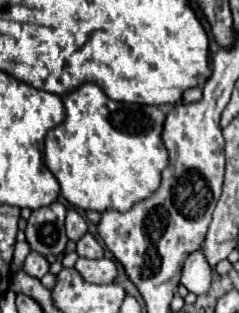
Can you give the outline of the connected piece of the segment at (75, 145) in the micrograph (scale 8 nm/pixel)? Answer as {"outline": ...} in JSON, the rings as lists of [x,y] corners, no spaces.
{"outline":[[[83,84],[77,90],[65,94],[63,104],[67,112],[65,122],[47,132],[43,158],[47,168],[61,184],[61,194],[65,200],[83,210],[105,212],[111,208],[117,212],[127,212],[135,202],[149,198],[159,188],[161,172],[169,166],[169,154],[161,140],[165,122],[165,112],[161,108],[115,102],[107,98],[97,84]]]}

